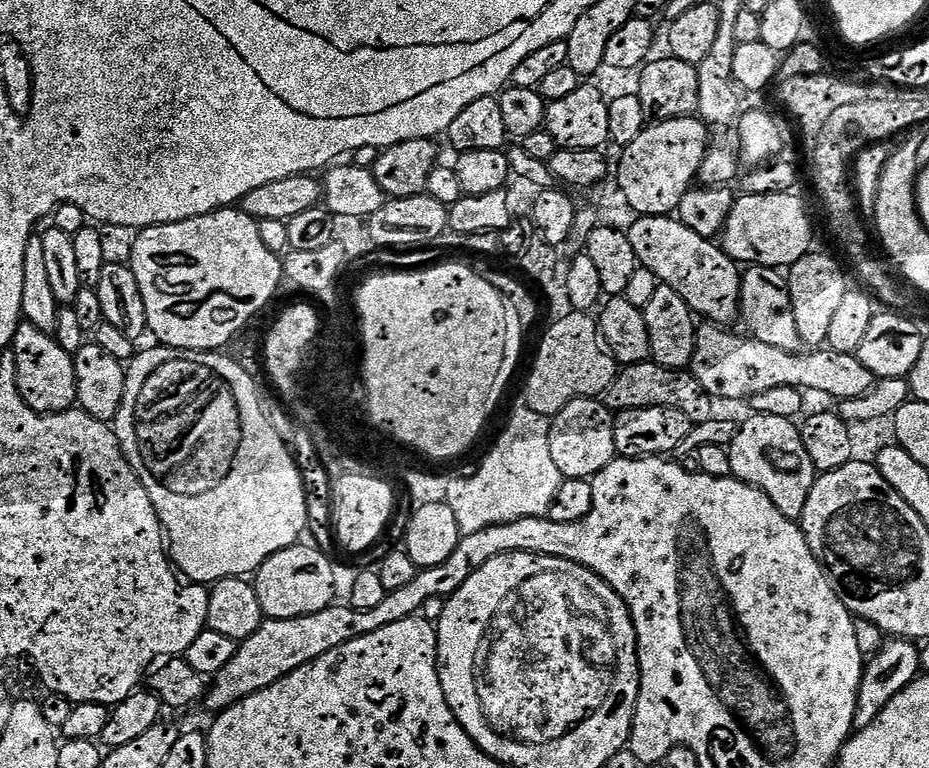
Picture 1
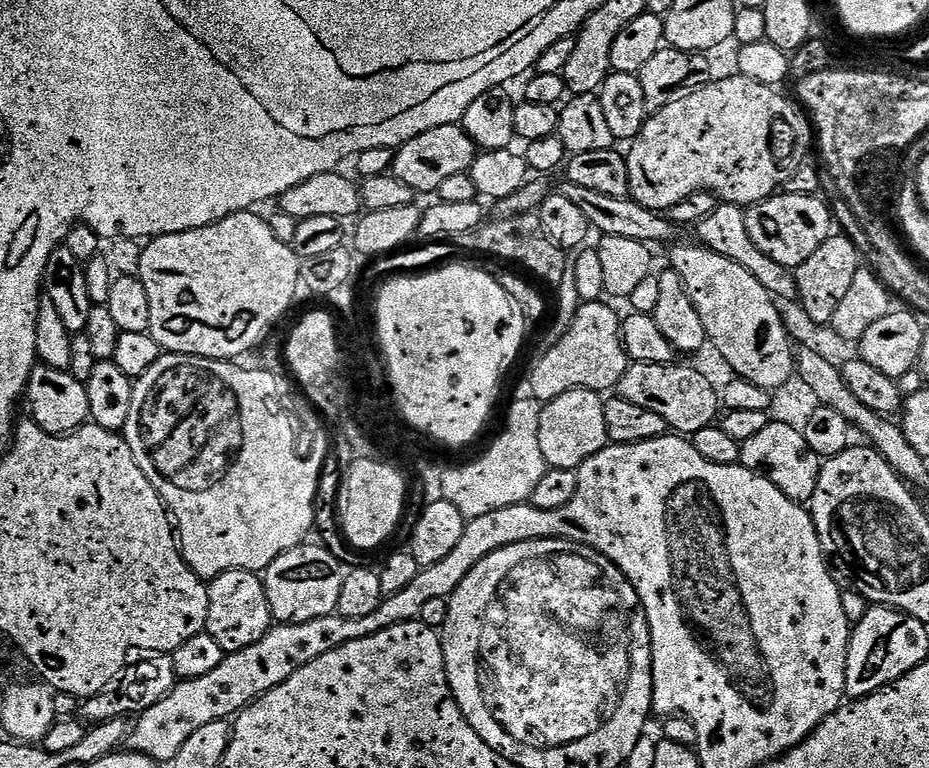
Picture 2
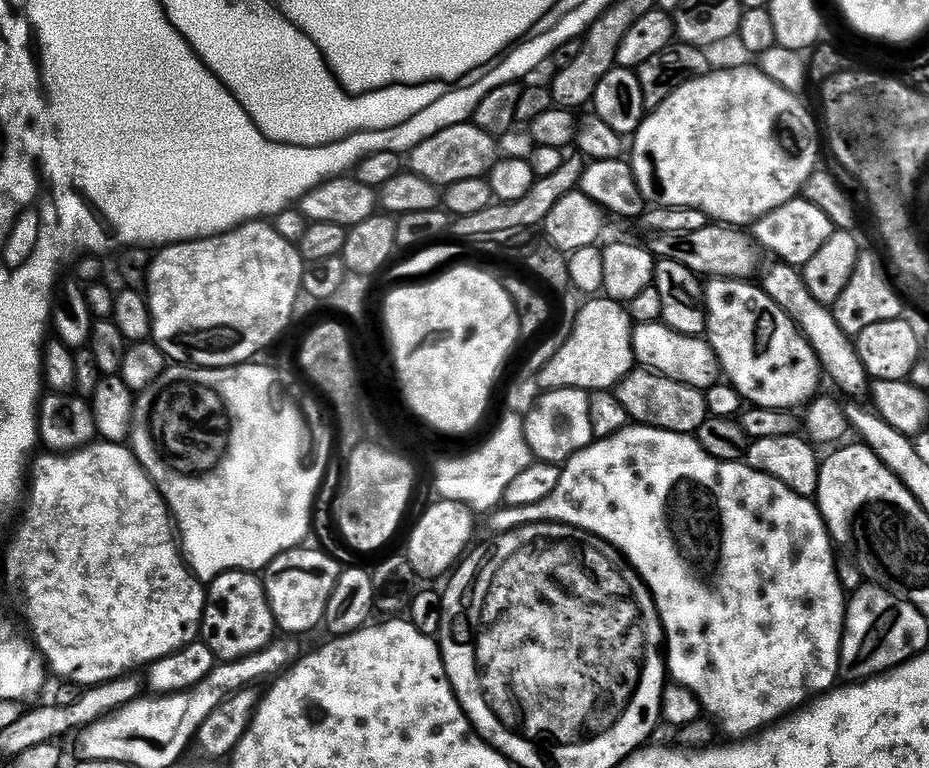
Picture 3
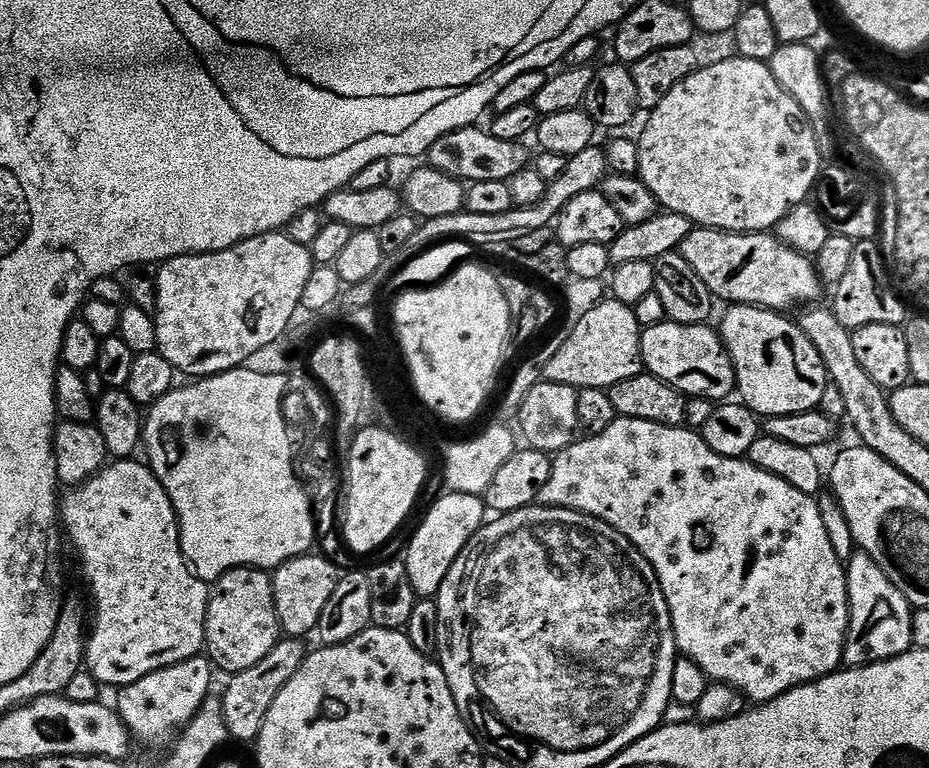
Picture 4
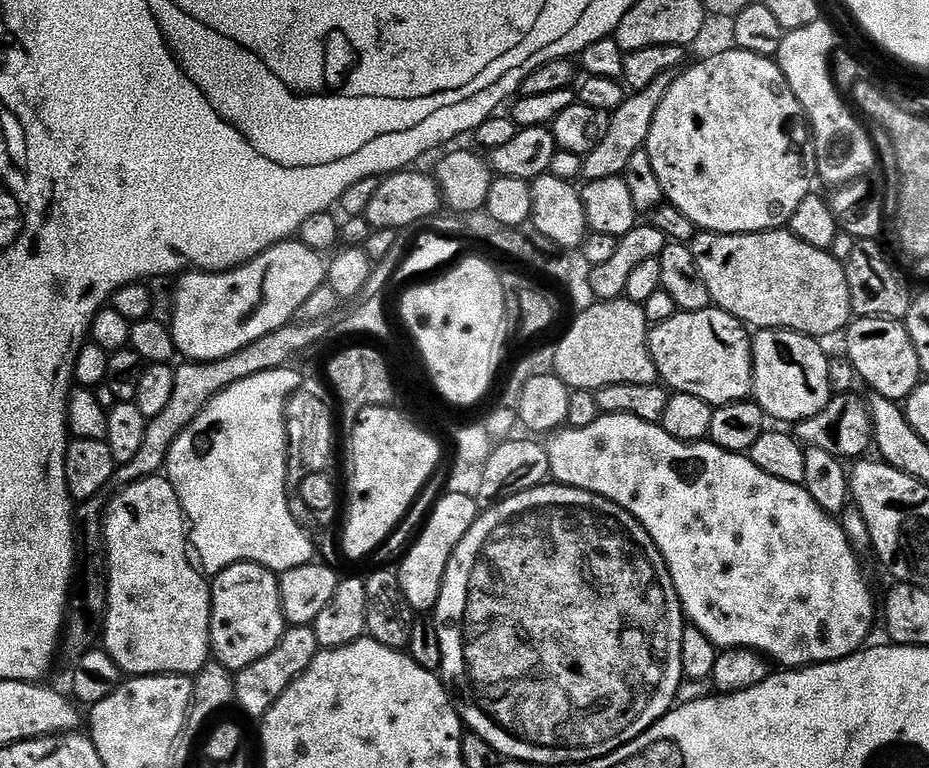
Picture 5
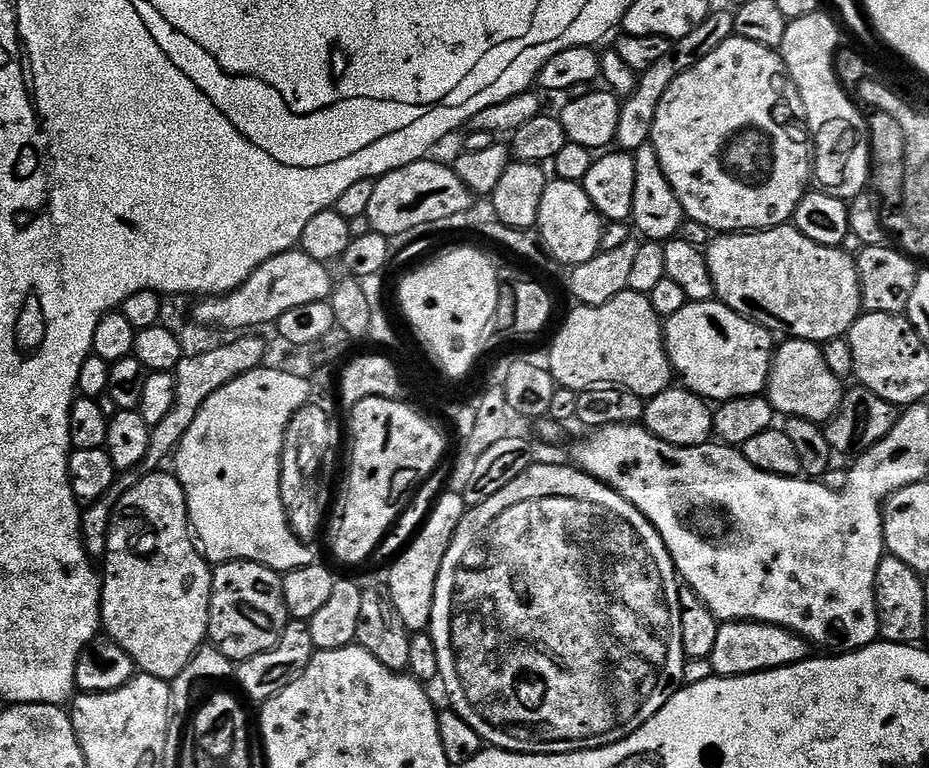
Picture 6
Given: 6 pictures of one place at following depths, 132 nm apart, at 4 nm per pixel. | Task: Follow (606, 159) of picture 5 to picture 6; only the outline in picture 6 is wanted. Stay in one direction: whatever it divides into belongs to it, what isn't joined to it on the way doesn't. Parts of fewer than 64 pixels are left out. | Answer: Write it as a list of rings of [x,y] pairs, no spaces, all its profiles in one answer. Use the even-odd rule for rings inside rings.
[[[709,11],[706,22],[702,22],[702,26],[690,30],[690,34],[675,41],[670,54],[665,54],[660,61],[654,62],[654,66],[650,66],[650,70],[639,73],[636,89],[632,91],[631,97],[625,99],[620,105],[615,147],[621,152],[634,154],[644,144],[649,143],[654,130],[654,114],[658,114],[658,102],[662,102],[662,94],[666,94],[666,90],[670,90],[670,86],[674,86],[674,78],[686,74],[686,70],[690,70],[694,66],[698,66],[698,62],[702,62],[702,58],[706,58],[706,54],[718,50],[718,46],[722,46],[722,42],[729,40],[733,34],[734,16],[731,11]]]

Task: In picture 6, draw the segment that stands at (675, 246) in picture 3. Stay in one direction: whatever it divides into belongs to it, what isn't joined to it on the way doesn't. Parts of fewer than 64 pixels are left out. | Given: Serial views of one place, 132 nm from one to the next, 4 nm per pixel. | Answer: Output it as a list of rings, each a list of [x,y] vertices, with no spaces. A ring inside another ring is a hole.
[[[791,223],[763,232],[717,235],[709,243],[706,255],[720,303],[739,316],[761,324],[773,334],[788,332],[784,334],[791,339],[810,340],[814,344],[823,345],[825,340],[847,334],[853,322],[862,315],[860,279],[855,259],[843,247],[822,246],[806,238],[806,234],[799,232]]]

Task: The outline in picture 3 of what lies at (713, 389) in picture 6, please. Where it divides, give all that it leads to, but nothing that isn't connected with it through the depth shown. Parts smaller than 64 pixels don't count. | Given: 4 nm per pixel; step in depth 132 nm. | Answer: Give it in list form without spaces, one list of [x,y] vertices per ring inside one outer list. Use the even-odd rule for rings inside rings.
[[[663,322],[635,325],[632,329],[632,349],[639,367],[649,368],[652,372],[686,382],[695,388],[710,389],[722,376],[716,351],[704,336],[687,336]]]

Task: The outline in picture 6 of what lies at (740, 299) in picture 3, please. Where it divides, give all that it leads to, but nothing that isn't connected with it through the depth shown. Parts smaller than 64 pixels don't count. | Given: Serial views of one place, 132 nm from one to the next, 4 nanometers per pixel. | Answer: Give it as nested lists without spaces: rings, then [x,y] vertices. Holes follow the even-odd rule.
[[[785,339],[785,344],[775,349],[772,357],[772,372],[768,376],[766,395],[777,413],[798,420],[827,422],[840,409],[844,400],[845,385],[826,366],[821,345],[810,340]]]

